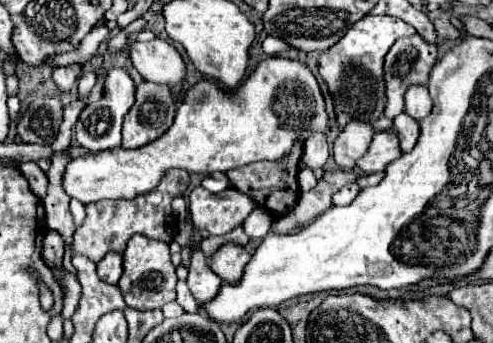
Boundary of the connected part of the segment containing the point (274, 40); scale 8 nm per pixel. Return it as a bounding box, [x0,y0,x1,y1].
[263,36,291,56]

